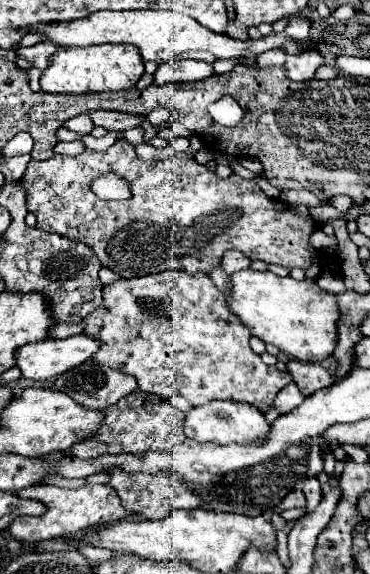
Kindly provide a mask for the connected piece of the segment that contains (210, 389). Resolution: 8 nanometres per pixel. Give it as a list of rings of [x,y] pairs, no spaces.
[[[161,271],[145,277],[117,279],[115,283],[103,287],[103,303],[83,321],[87,325],[85,333],[103,343],[93,355],[93,361],[133,375],[139,389],[145,393],[155,393],[167,399],[183,395],[195,407],[213,399],[231,399],[265,411],[273,403],[275,395],[291,383],[289,373],[277,371],[273,365],[265,365],[261,357],[251,351],[251,333],[239,325],[239,319],[227,309],[225,295],[203,273],[189,275],[185,271]]]

